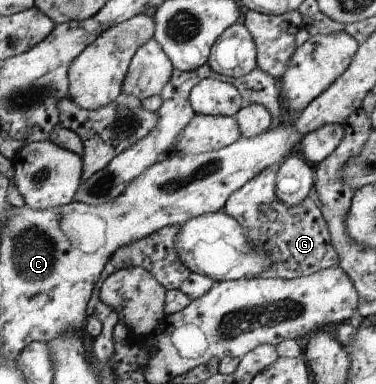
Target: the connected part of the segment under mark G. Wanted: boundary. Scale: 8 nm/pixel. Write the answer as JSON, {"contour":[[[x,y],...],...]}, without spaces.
{"contour":[[[288,156],[285,157],[284,160],[281,160],[277,165],[274,165],[272,168],[266,169],[263,173],[260,173],[257,177],[254,177],[252,181],[250,181],[247,185],[244,185],[243,189],[240,189],[239,192],[234,193],[232,195],[231,200],[227,202],[227,205],[222,210],[223,213],[234,217],[236,221],[243,226],[243,229],[247,231],[247,237],[251,239],[251,245],[255,246],[256,250],[260,252],[267,251],[267,255],[272,257],[271,261],[274,261],[274,265],[270,268],[267,268],[263,273],[257,274],[254,278],[281,278],[284,280],[292,280],[297,279],[303,276],[310,276],[318,271],[325,271],[326,269],[341,266],[341,258],[336,250],[336,247],[333,245],[333,238],[331,232],[329,231],[329,224],[327,223],[327,219],[322,212],[322,209],[318,203],[317,197],[315,195],[309,196],[301,205],[298,206],[288,206],[286,203],[283,203],[276,194],[276,183],[277,183],[277,175],[279,173],[280,167],[284,161],[288,159]]]}

